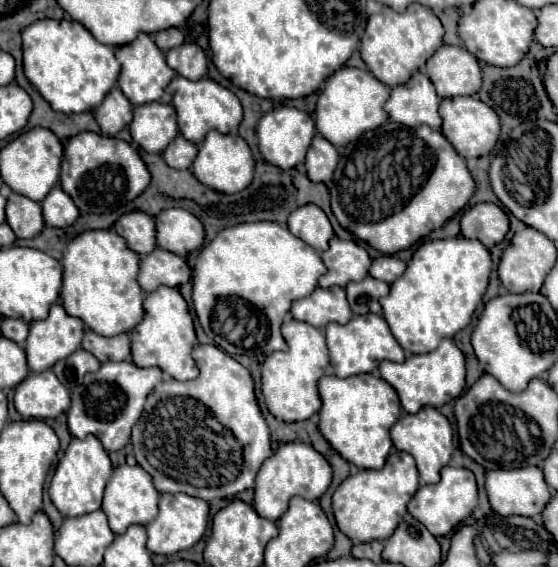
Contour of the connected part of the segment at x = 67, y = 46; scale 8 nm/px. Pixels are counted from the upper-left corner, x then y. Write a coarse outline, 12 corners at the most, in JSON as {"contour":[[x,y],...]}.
{"contour":[[71,18],[21,38],[25,76],[55,112],[91,112],[115,50]]}

